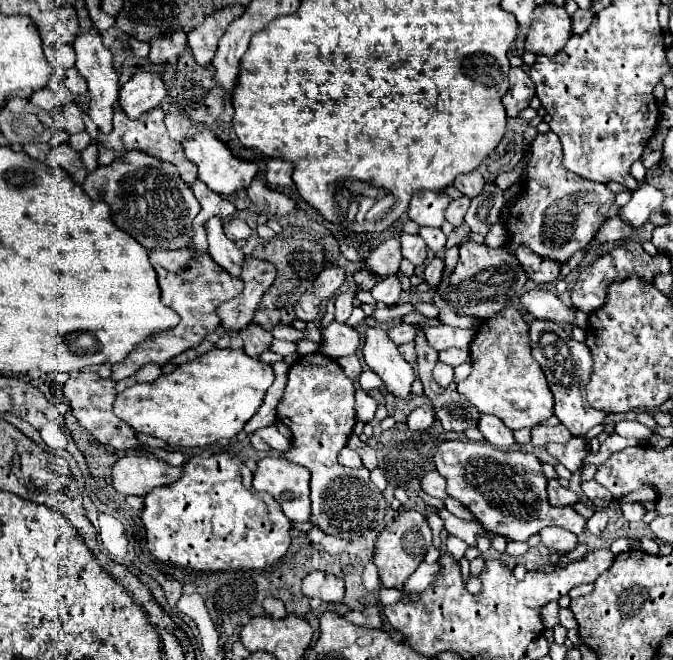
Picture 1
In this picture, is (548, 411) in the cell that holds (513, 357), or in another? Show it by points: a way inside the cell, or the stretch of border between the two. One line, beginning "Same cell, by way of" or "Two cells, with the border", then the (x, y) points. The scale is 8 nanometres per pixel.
Same cell, by way of (540, 398), (541, 410)

